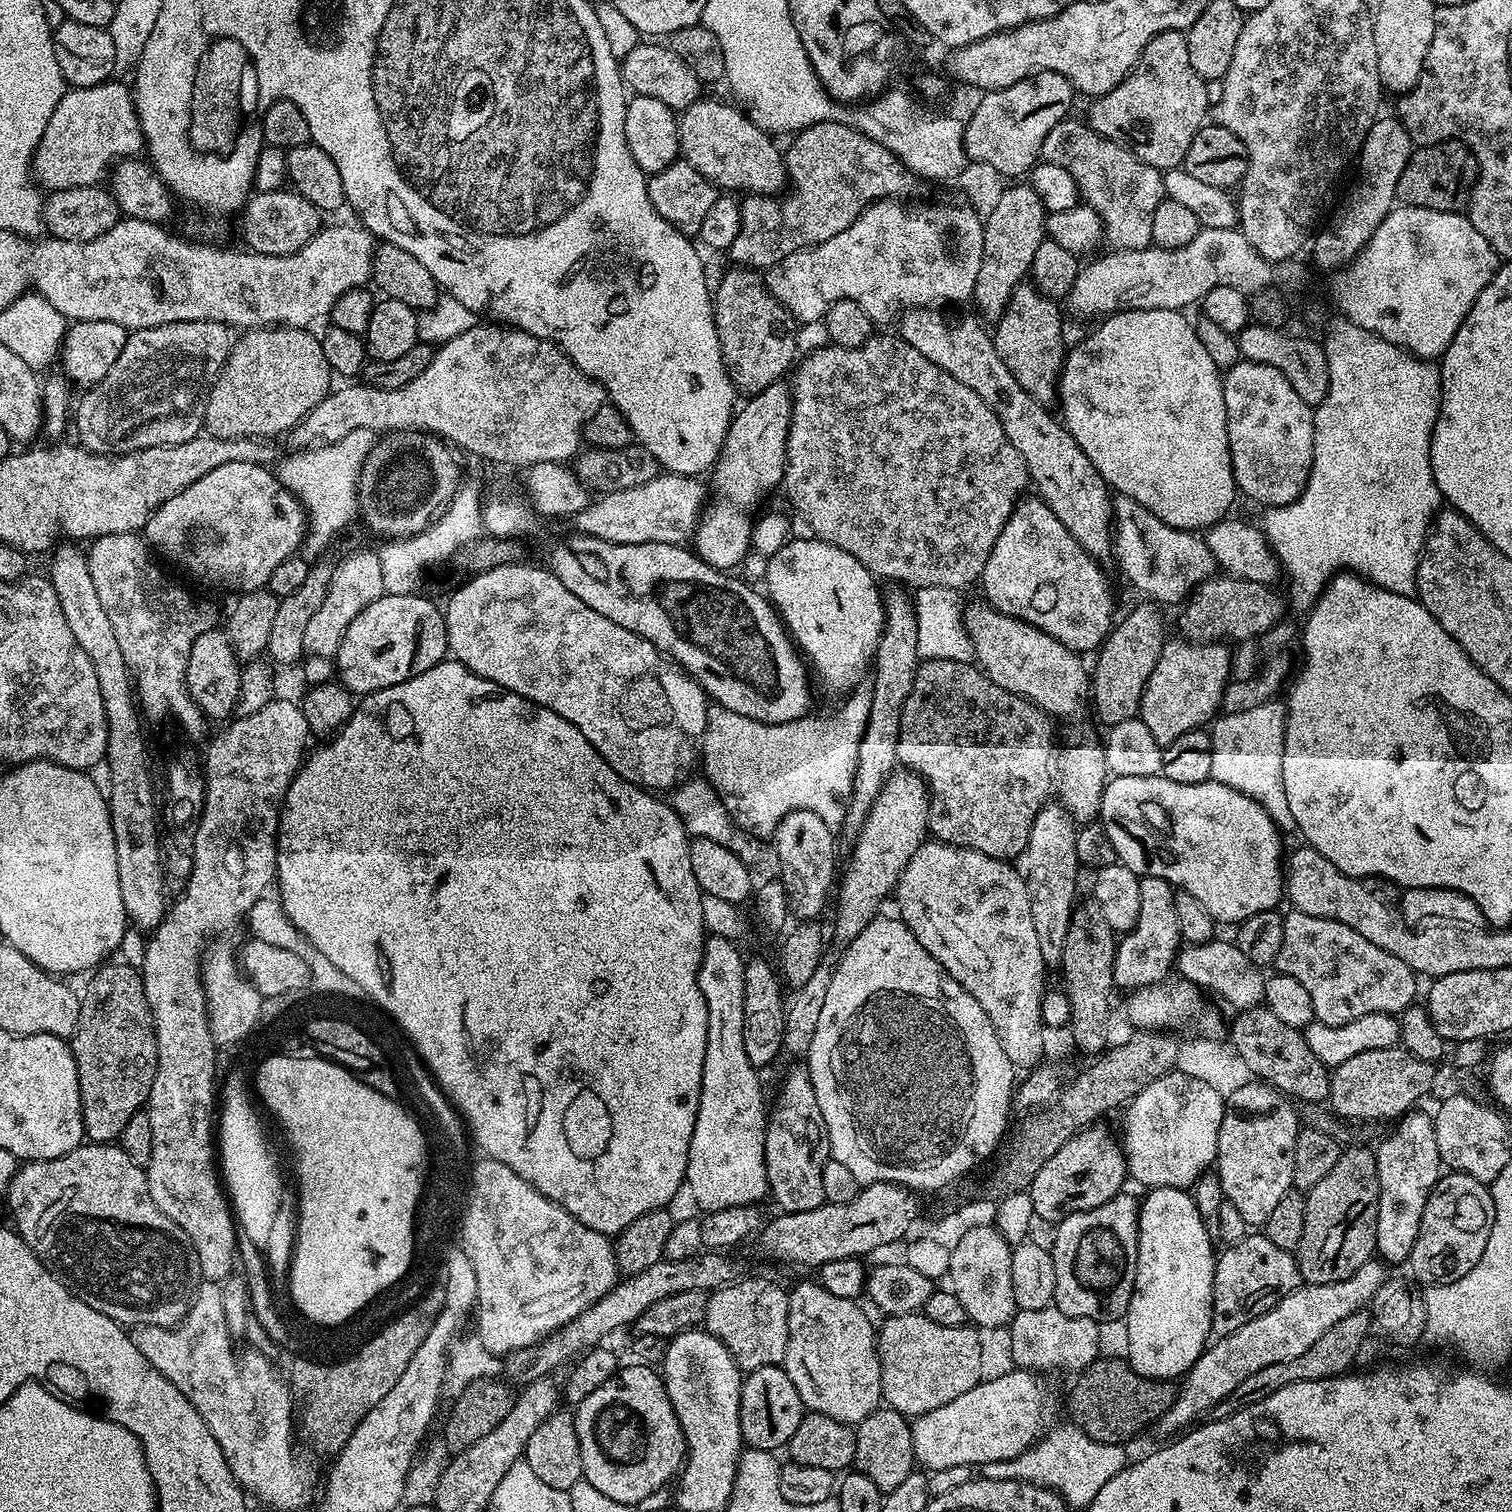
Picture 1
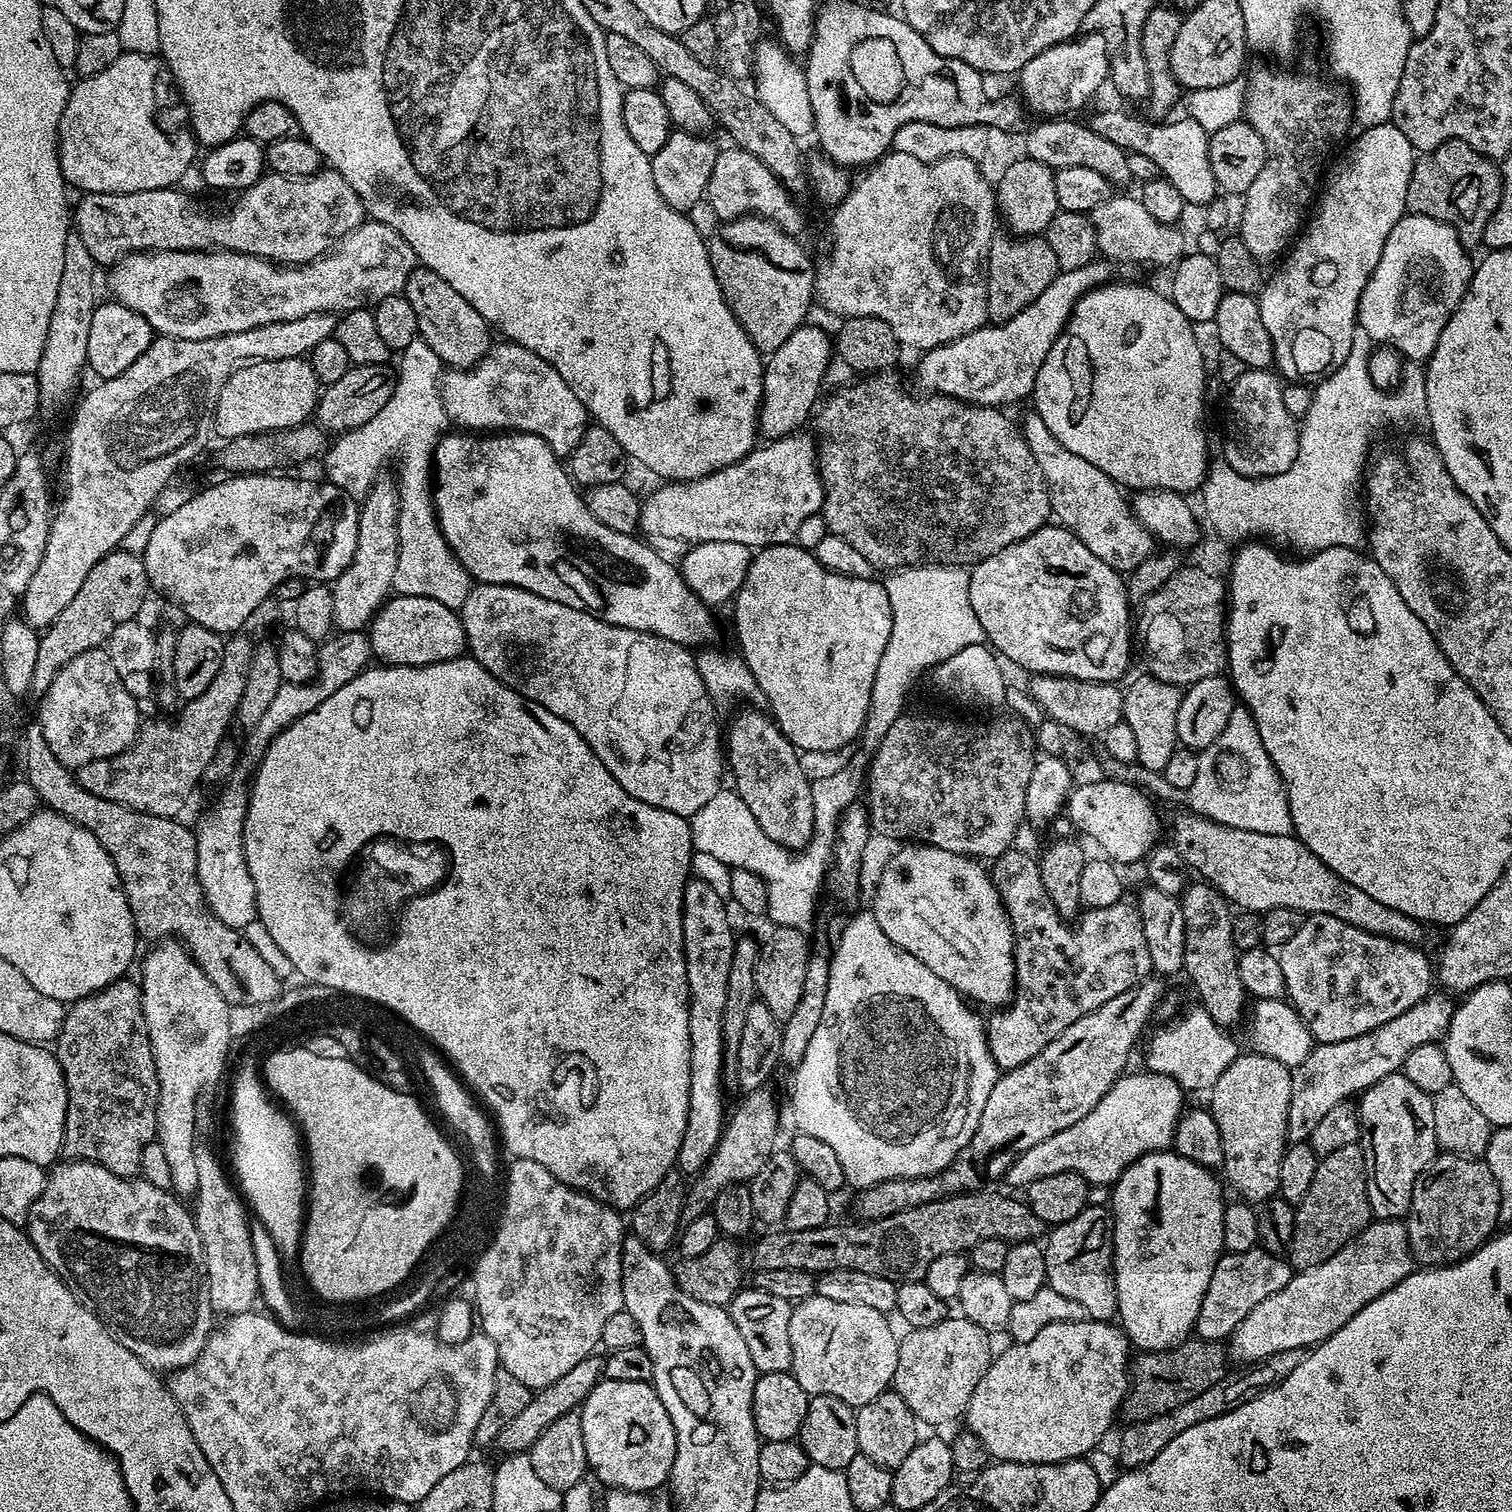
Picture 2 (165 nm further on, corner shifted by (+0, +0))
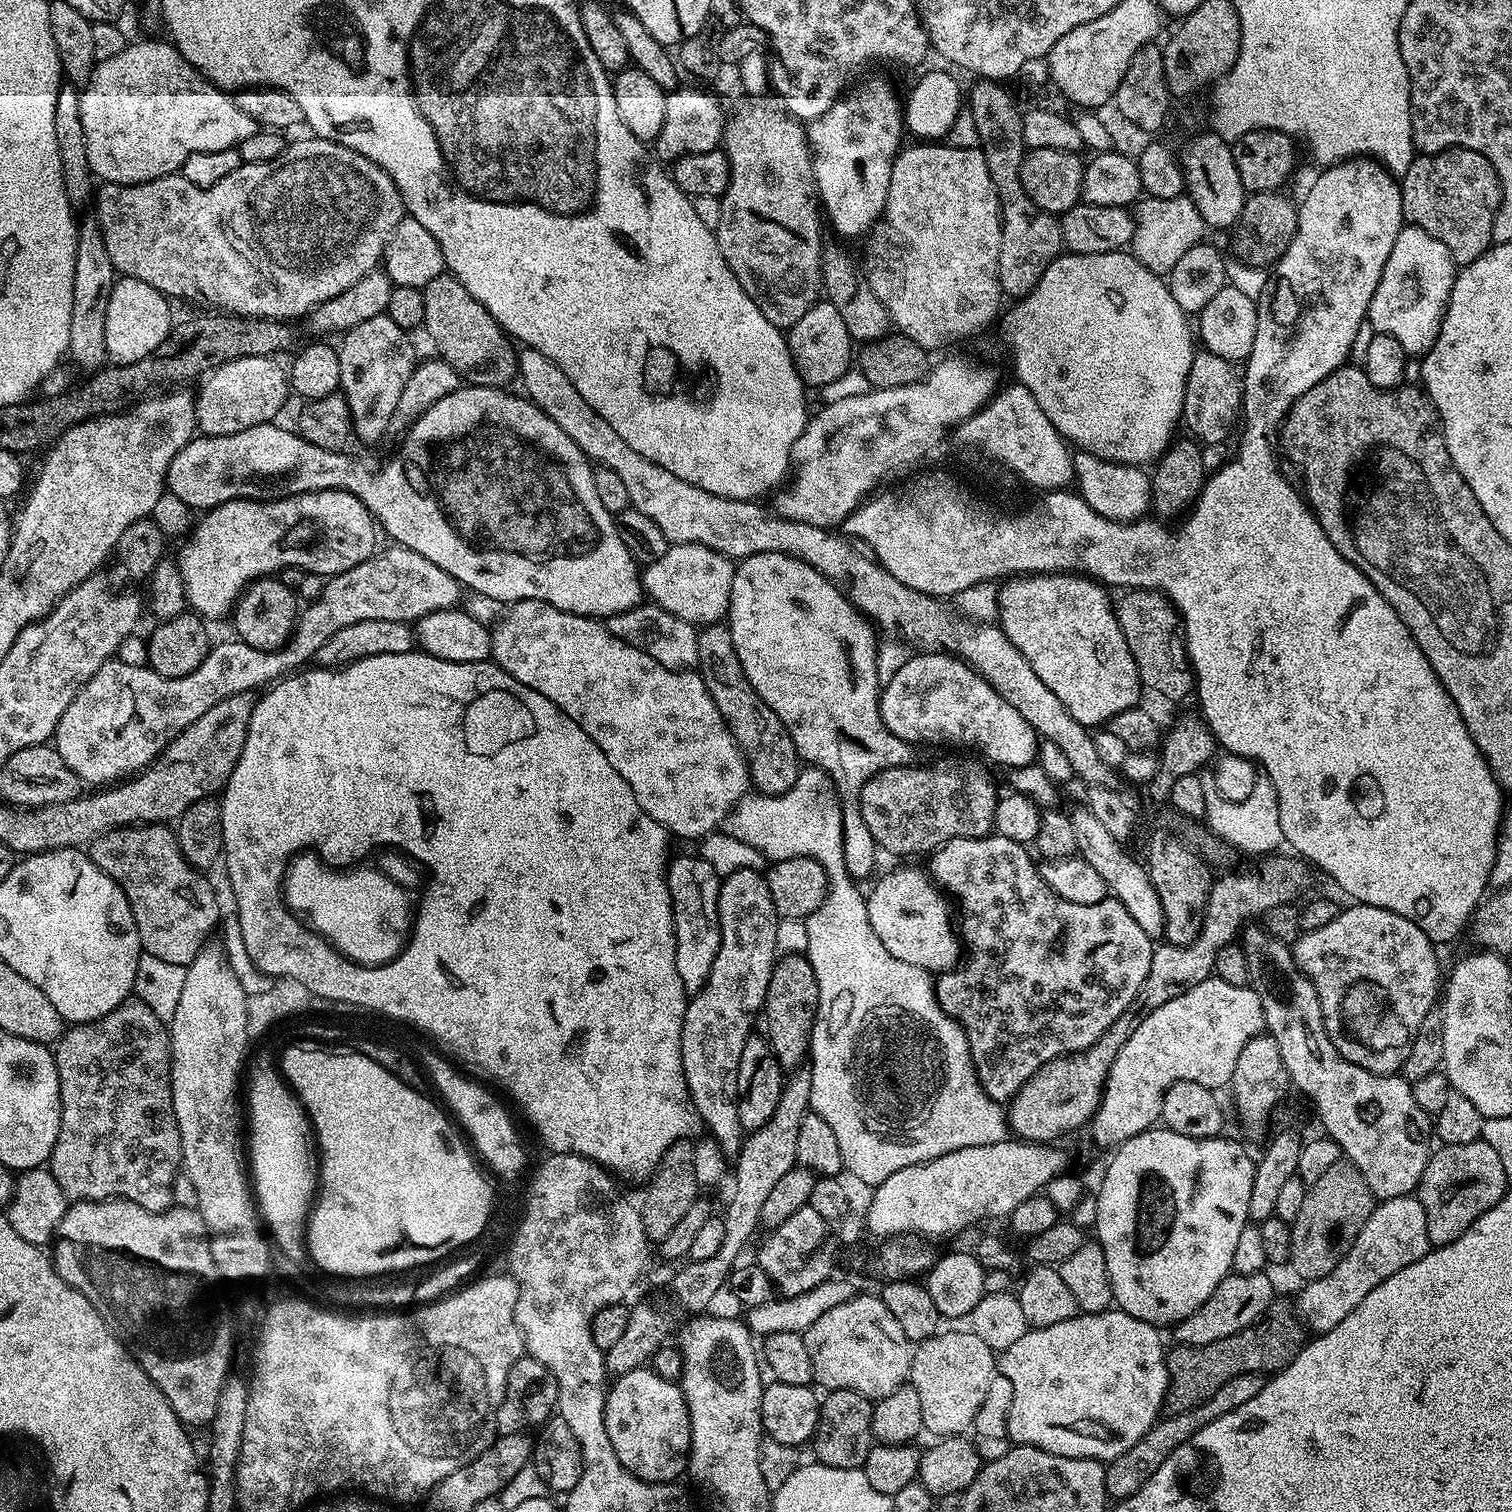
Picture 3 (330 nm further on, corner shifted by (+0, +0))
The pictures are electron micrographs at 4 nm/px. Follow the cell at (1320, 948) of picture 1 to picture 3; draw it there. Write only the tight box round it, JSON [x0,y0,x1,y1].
[1291,903,1442,1076]

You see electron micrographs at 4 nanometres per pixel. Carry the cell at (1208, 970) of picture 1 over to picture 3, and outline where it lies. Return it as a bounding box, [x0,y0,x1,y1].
[1069,804,1165,938]

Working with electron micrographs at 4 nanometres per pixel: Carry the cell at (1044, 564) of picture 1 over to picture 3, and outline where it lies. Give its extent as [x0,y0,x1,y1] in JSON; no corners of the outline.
[998,572,1141,730]

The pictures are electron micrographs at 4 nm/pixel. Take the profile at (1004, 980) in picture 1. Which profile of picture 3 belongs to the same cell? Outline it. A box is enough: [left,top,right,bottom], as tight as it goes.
[867,868,962,974]

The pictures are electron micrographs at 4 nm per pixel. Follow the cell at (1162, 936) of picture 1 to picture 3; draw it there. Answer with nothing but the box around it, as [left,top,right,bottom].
[927,834,1154,1102]

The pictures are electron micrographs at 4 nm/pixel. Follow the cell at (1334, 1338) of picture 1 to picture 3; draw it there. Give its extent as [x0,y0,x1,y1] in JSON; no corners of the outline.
[1104,1372,1265,1502]

